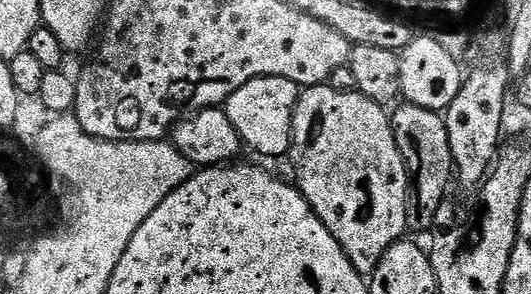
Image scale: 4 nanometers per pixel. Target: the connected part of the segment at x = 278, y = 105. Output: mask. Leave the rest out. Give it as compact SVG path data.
M264 76L248 80L224 103L228 120L232 120L232 128L258 154L266 158L278 158L289 155L290 133L292 132L292 116L298 103L300 88L292 80L284 80L280 76Z

